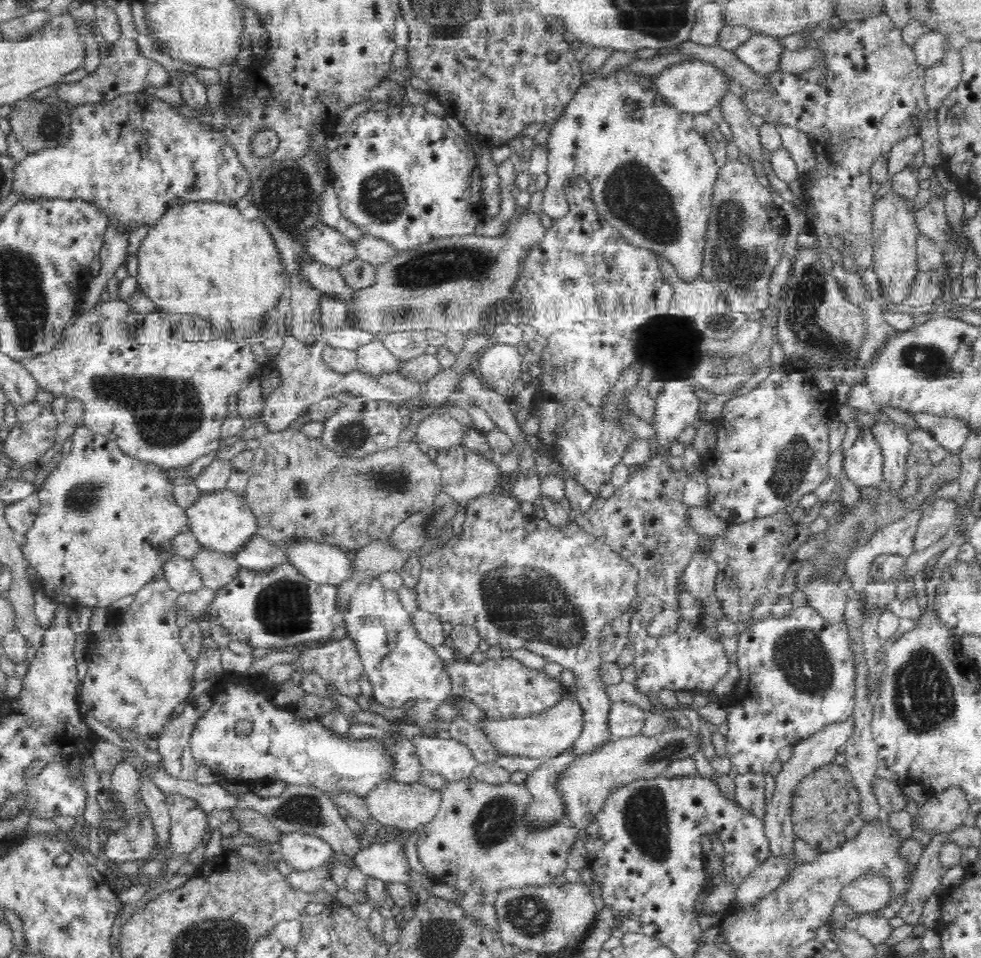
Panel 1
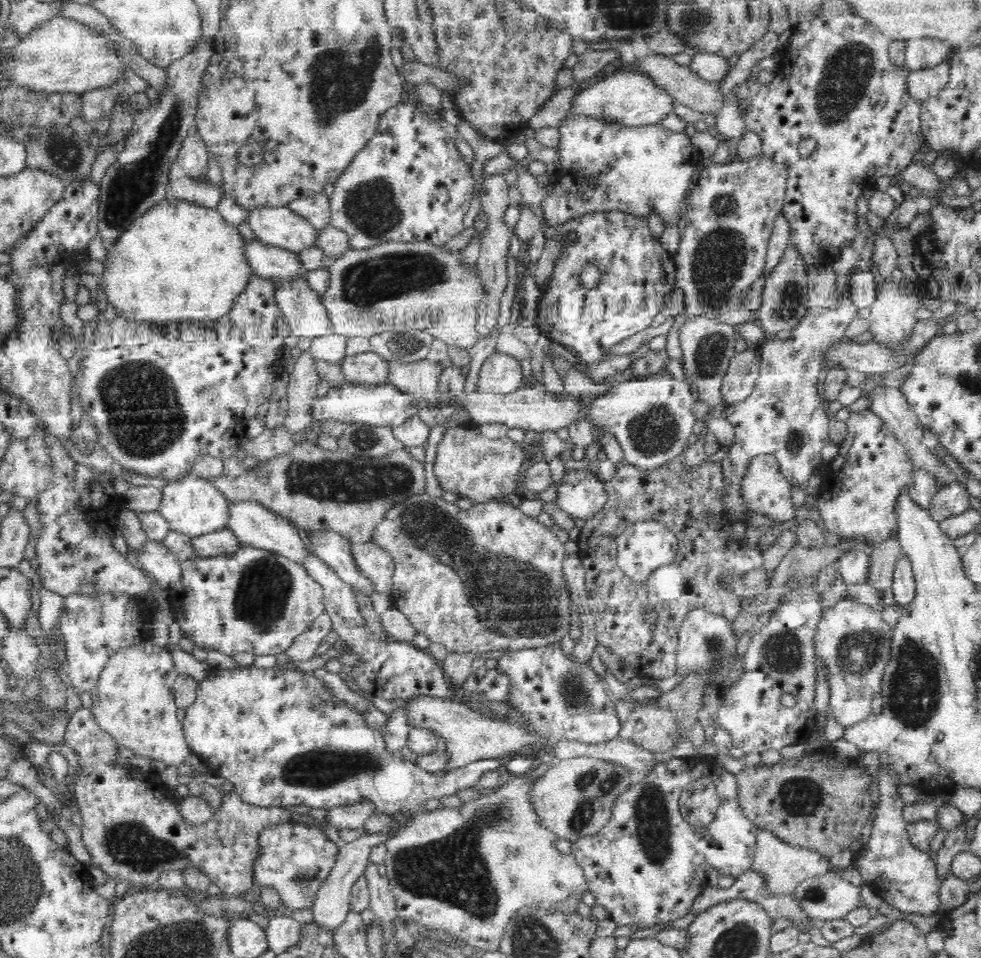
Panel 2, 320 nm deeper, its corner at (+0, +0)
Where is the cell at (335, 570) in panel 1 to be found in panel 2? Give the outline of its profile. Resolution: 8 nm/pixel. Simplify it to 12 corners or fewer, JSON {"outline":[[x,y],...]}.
{"outline":[[233,503],[229,529],[244,546],[304,565],[311,555],[289,521]]}

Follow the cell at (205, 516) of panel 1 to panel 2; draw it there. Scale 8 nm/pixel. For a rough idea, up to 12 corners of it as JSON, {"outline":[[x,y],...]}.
{"outline":[[169,481],[159,513],[194,538],[229,529],[233,503],[210,481]]}

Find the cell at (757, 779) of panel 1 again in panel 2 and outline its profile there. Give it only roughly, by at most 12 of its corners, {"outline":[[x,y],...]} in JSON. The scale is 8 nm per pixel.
{"outline":[[757,830],[752,869],[774,893],[830,870],[828,857]]}

